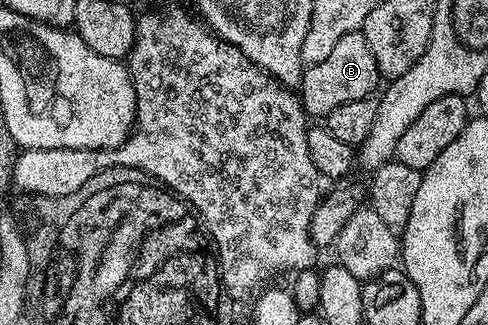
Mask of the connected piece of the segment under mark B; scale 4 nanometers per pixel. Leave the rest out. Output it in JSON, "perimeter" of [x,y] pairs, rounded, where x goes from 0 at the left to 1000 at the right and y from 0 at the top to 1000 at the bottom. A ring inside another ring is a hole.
{"perimeter":[[[744,95],[719,98],[693,117],[684,154],[676,154],[672,175],[660,178],[660,191],[625,206],[623,231],[615,237],[611,292],[633,360],[670,363],[707,314],[725,314],[734,302],[764,292],[773,280],[770,255],[781,255],[781,246],[766,166],[758,166],[758,142],[750,142]]]}

